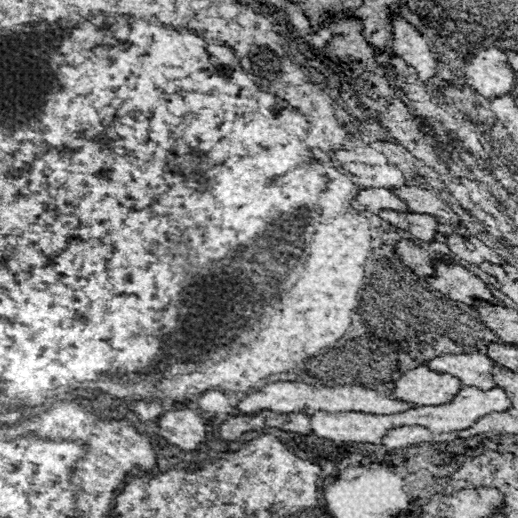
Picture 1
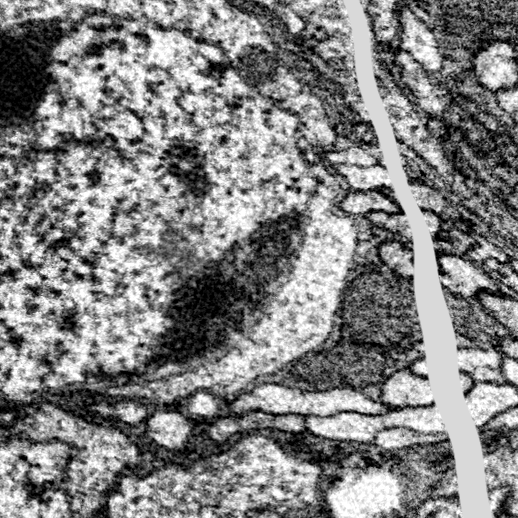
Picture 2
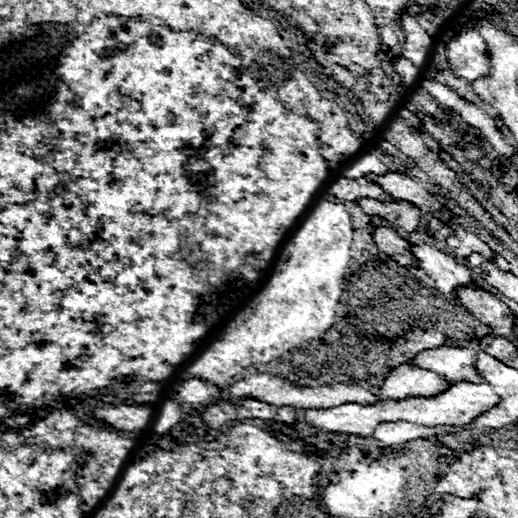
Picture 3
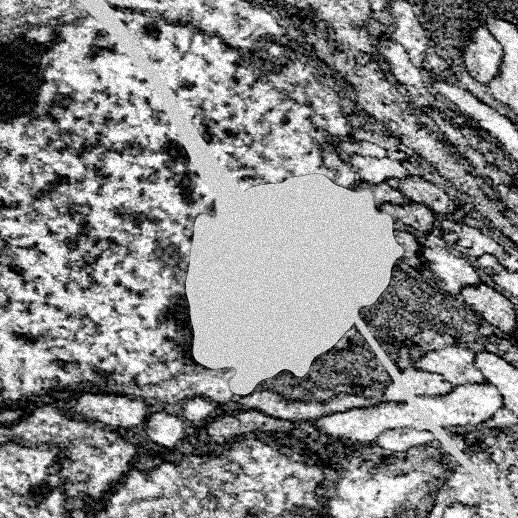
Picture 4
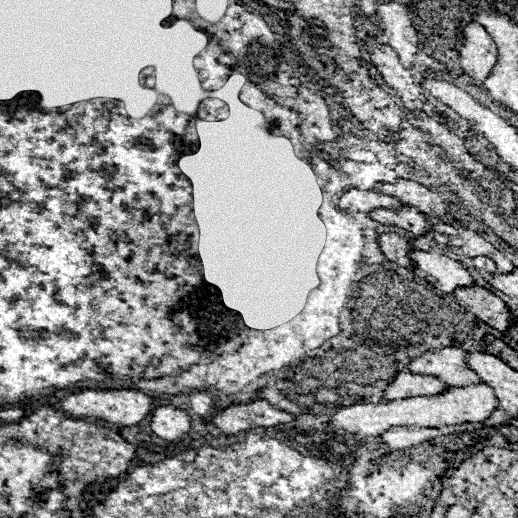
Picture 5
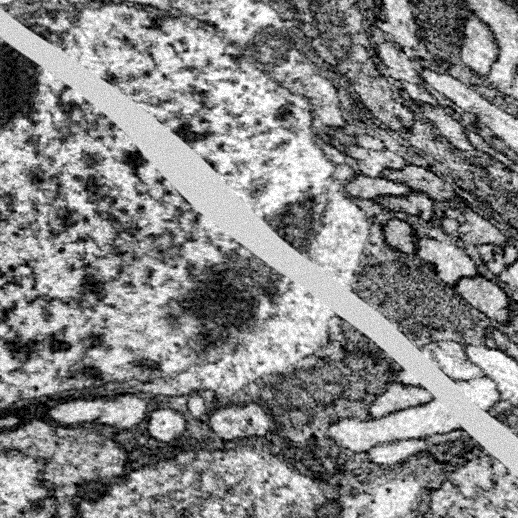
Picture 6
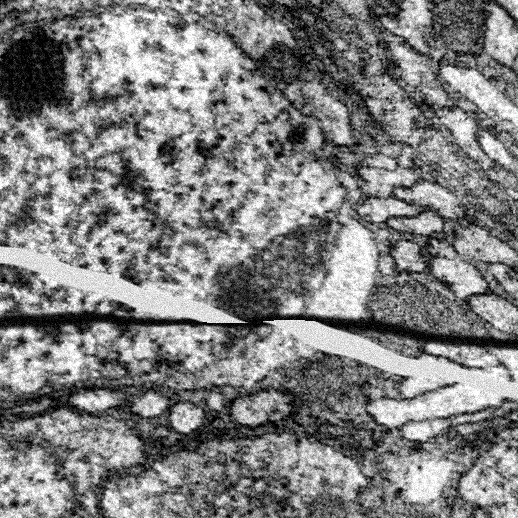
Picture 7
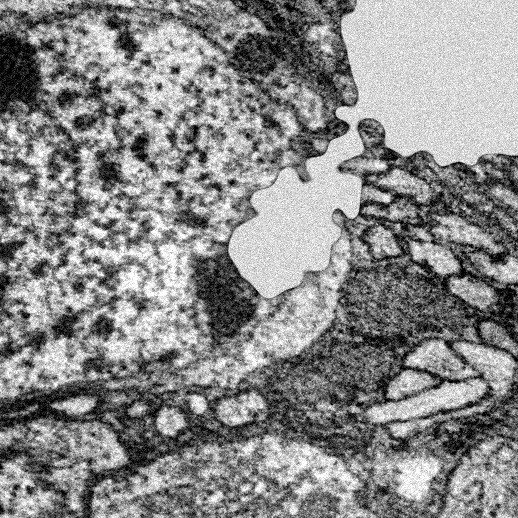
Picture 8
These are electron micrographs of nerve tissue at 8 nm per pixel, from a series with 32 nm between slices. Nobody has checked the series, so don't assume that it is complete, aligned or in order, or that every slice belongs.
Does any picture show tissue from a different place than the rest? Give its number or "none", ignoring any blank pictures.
none

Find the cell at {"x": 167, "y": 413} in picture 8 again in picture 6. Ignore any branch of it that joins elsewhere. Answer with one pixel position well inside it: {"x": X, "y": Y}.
{"x": 166, "y": 426}

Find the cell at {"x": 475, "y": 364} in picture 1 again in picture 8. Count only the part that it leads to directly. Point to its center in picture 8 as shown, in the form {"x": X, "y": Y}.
{"x": 434, "y": 356}

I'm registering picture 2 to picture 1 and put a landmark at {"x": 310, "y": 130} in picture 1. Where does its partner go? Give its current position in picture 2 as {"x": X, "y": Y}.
{"x": 303, "y": 132}

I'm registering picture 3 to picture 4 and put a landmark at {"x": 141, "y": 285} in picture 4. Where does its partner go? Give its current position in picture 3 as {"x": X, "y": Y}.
{"x": 165, "y": 285}

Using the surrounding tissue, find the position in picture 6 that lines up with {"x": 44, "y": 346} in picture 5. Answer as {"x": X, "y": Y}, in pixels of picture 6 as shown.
{"x": 34, "y": 358}

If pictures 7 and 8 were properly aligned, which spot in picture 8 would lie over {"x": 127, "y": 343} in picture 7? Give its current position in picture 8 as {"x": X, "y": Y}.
{"x": 112, "y": 346}

